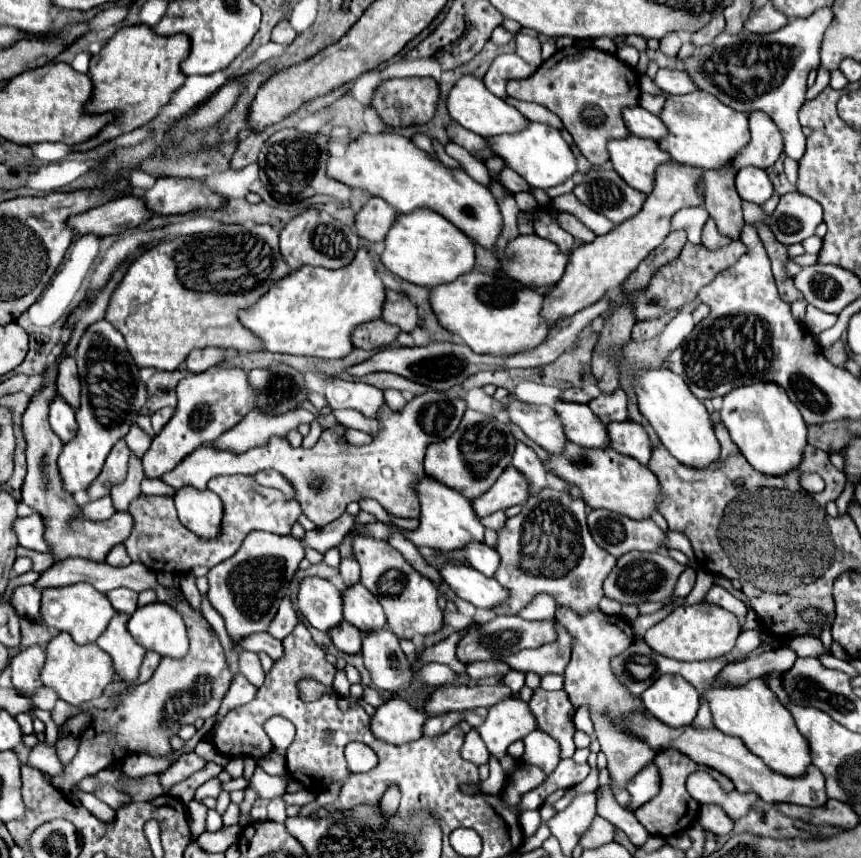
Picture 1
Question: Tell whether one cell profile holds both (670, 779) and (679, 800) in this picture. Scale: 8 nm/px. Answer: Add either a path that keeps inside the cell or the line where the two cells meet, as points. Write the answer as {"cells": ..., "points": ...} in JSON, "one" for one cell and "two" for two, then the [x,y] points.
{"cells":"one","points":[[678,792]]}

